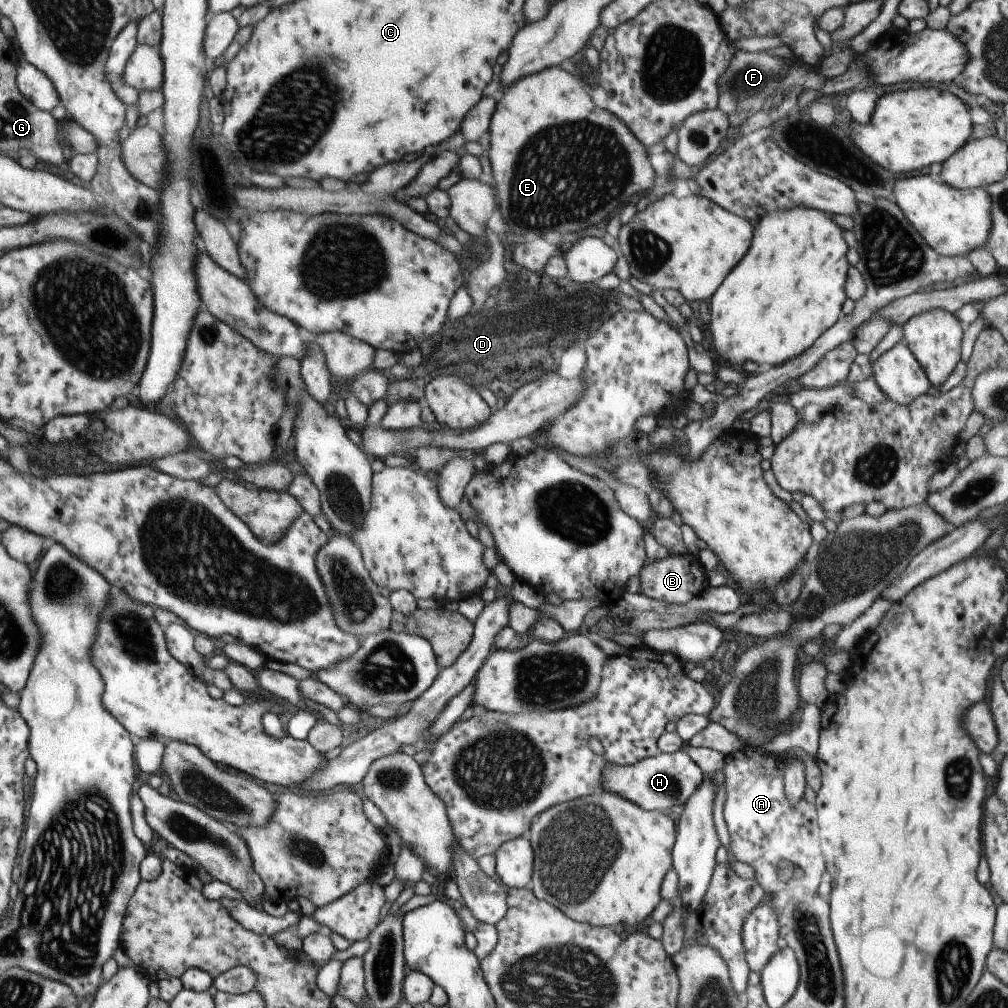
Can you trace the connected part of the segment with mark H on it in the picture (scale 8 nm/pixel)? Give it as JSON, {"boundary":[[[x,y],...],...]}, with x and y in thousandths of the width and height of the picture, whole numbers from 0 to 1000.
{"boundary":[[[680,741],[668,747],[653,747],[649,751],[639,752],[627,760],[603,758],[597,766],[597,784],[617,790],[637,804],[663,807],[667,800],[681,798],[681,794],[694,782],[698,768],[687,755]]]}

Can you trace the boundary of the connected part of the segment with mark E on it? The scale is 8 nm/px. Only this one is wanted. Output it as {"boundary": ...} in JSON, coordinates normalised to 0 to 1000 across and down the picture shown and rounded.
{"boundary":[[[555,64],[522,75],[494,94],[494,103],[484,124],[484,155],[492,179],[493,203],[500,222],[510,232],[527,237],[536,236],[542,230],[558,233],[575,230],[605,216],[607,210],[614,210],[627,194],[649,185],[650,171],[640,145],[612,115],[587,100],[578,82],[572,71],[563,71]]]}

